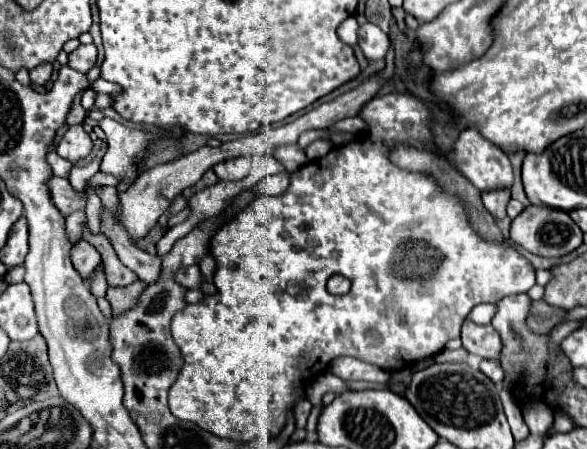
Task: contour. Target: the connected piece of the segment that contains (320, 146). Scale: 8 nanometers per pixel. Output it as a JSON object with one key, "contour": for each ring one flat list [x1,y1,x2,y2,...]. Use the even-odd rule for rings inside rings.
{"contour":[[315,140,315,142,311,142,311,144,307,146,305,154,307,154,307,158,313,162,313,160,323,158,331,148,333,148,333,144,331,144,329,140]]}

